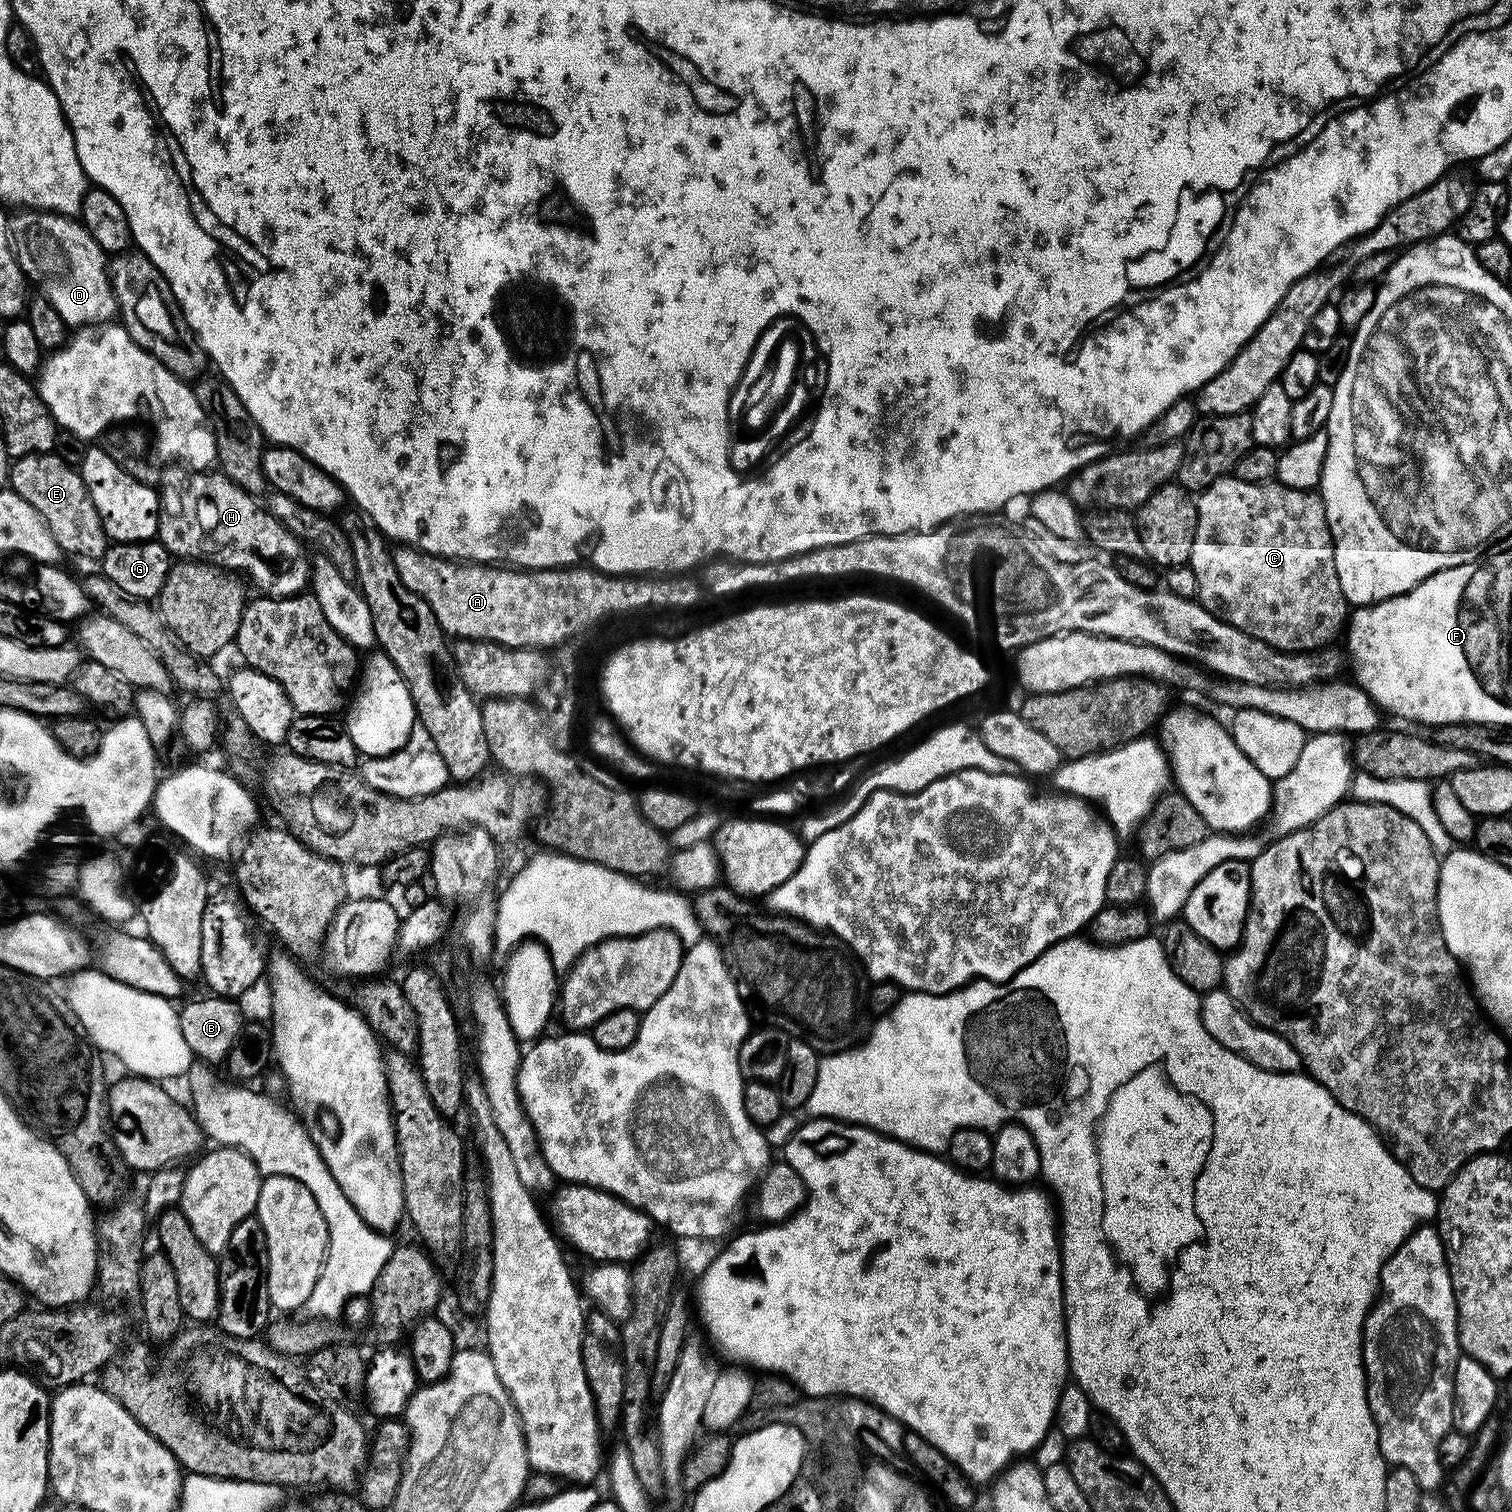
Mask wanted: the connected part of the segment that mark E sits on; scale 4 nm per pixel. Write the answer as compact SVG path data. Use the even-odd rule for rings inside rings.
M55 451L42 454L18 456L10 464L10 488L17 492L46 522L50 534L58 542L61 553L73 552L76 556L103 557L110 541L104 535L104 527L98 518L98 510L94 510L94 502L90 502L90 494L82 482L79 471L72 468L56 456Z

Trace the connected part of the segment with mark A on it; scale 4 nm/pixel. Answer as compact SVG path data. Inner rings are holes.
M400 546L392 552L392 561L398 570L398 578L414 594L418 594L434 610L441 630L449 637L461 640L487 640L502 644L507 649L521 649L525 644L539 641L548 643L559 640L568 632L591 624L604 612L620 611L623 608L643 607L644 604L668 604L673 610L692 608L700 600L699 579L691 580L688 574L673 574L669 580L657 581L651 574L609 574L598 572L591 566L571 568L537 568L521 570L511 566L496 564L473 564L458 560L444 560L441 556L431 556L416 548Z

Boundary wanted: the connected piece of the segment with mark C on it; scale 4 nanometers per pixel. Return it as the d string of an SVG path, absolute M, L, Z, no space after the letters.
M1235 474L1218 478L1206 491L1195 497L1197 508L1197 530L1193 550L1190 552L1188 564L1191 565L1197 578L1196 596L1200 605L1220 617L1227 624L1233 624L1238 630L1266 642L1283 652L1319 652L1333 643L1336 635L1345 631L1350 619L1350 605L1342 594L1342 586L1338 582L1338 570L1334 566L1334 542L1330 534L1330 526L1326 518L1326 506L1319 491L1303 492L1279 482L1255 484L1242 482Z

